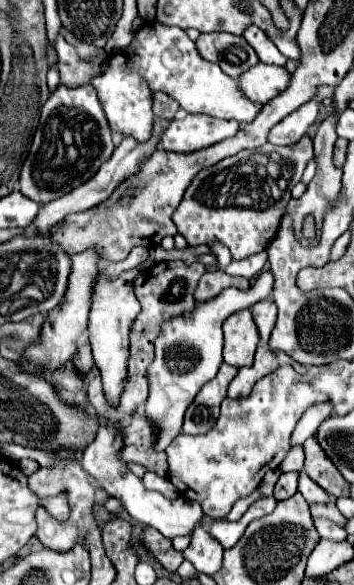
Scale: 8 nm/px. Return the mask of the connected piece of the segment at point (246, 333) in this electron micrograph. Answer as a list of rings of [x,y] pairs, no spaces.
[[[248,309],[230,315],[224,321],[224,361],[234,367],[250,367],[260,341],[256,323]]]

